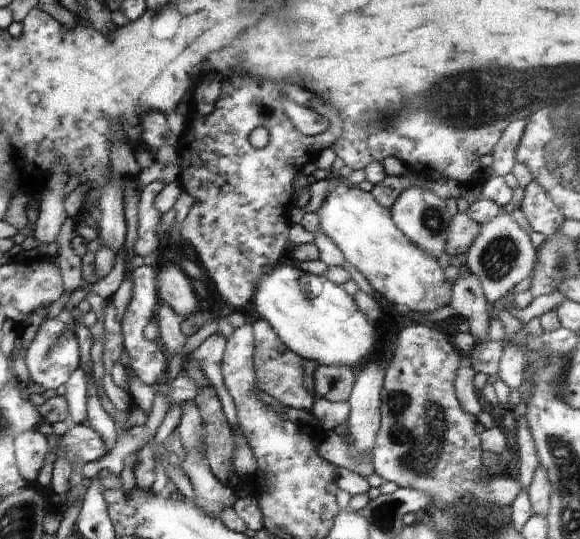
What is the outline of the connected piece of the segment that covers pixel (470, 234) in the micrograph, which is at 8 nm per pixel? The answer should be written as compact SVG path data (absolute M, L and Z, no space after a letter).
M455 214L449 224L445 253L451 255L451 257L465 254L469 251L471 244L473 244L473 240L477 238L479 232L481 232L481 224L475 222L469 214Z

